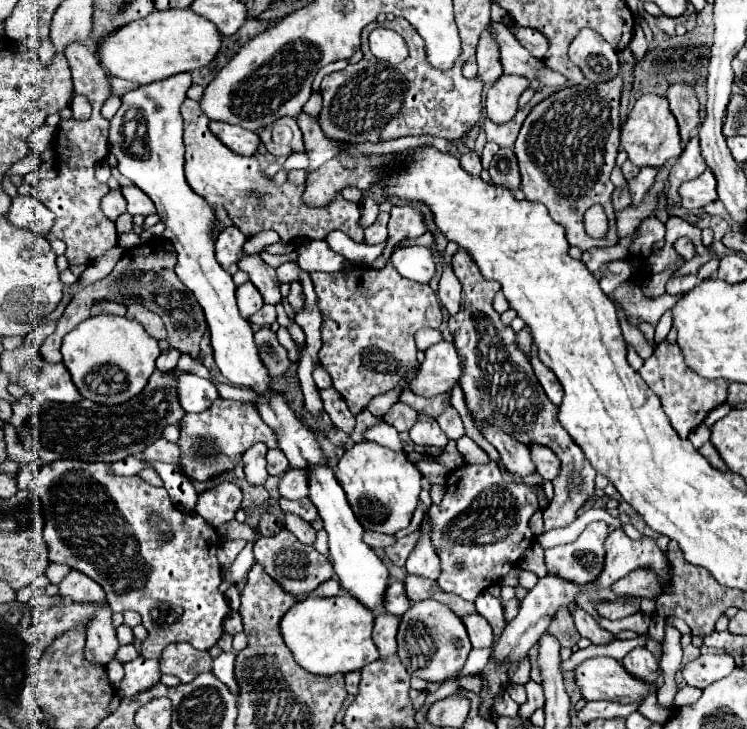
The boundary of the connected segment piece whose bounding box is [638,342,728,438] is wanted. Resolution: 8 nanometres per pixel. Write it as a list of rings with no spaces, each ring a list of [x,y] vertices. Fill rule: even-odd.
[[[666,342],[658,344],[654,354],[644,362],[644,366],[638,370],[644,382],[652,388],[654,394],[660,396],[662,400],[662,410],[668,416],[672,428],[678,432],[680,438],[688,438],[688,434],[704,422],[708,412],[720,404],[726,402],[726,390],[728,382],[726,380],[708,380],[692,372],[682,358],[682,352],[676,344],[668,346]]]

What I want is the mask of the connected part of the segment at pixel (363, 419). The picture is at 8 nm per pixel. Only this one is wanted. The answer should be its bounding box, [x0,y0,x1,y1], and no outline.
[350,409,383,443]

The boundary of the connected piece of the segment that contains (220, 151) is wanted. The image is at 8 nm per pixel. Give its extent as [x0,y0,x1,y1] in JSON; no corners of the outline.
[182,98,364,242]

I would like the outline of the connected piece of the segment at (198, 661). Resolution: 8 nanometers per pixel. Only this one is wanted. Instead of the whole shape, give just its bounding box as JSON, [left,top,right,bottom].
[160,644,212,682]

